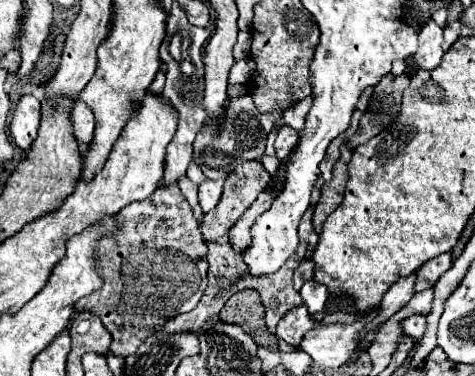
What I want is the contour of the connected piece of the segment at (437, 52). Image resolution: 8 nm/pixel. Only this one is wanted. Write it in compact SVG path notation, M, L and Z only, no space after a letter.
M427 21L419 31L419 49L415 53L415 61L421 69L435 69L441 63L443 57L443 27L435 21Z

